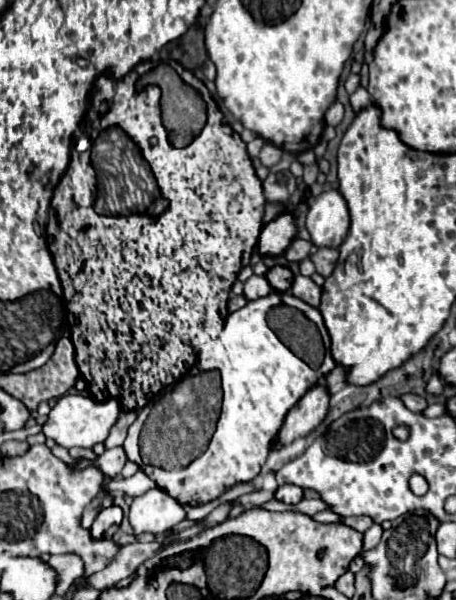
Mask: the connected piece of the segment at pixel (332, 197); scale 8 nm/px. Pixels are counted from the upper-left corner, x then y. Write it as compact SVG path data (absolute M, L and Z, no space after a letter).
M325 191L309 201L307 229L317 247L337 249L349 233L349 209L339 191Z

